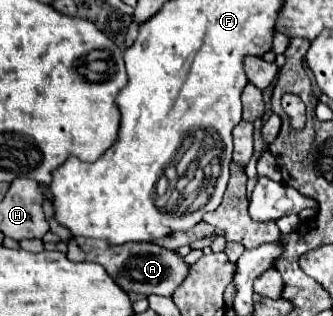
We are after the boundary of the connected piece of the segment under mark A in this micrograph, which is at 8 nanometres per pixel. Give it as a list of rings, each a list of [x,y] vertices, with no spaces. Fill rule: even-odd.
[[[71,238],[69,240],[69,252],[67,258],[73,262],[95,262],[101,264],[107,274],[125,290],[125,292],[137,292],[143,296],[159,294],[159,296],[171,296],[173,290],[185,280],[189,274],[189,266],[183,262],[181,256],[177,256],[173,250],[161,248],[151,242],[141,244],[121,244],[113,246],[107,240],[93,240],[93,238]]]

